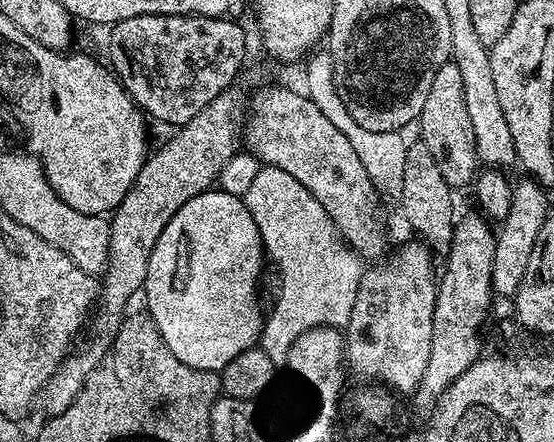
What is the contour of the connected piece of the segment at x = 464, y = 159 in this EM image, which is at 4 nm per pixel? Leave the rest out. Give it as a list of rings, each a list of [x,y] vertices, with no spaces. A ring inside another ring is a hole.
[[[447,62],[436,70],[428,98],[424,98],[424,110],[420,117],[420,139],[427,144],[429,153],[436,160],[444,181],[459,190],[475,179],[480,168],[476,154],[476,134],[472,134],[472,121],[468,119],[468,105],[464,103],[464,82],[460,82],[460,66]]]

